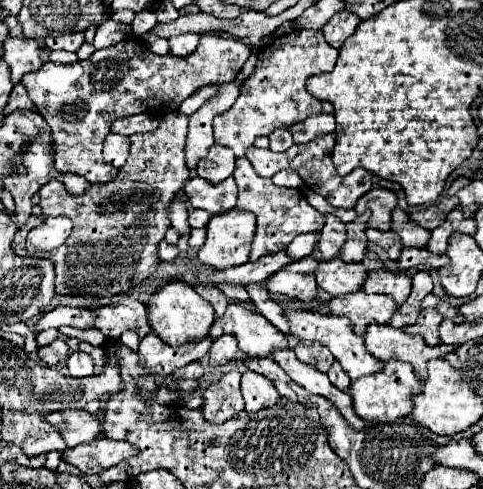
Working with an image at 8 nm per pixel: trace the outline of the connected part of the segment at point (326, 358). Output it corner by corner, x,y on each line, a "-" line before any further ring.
299,341
293,351
303,363
307,363
307,365
323,371
323,373
327,373
329,367
335,361
331,351
327,351
327,347
323,347
321,343
303,343
303,341

